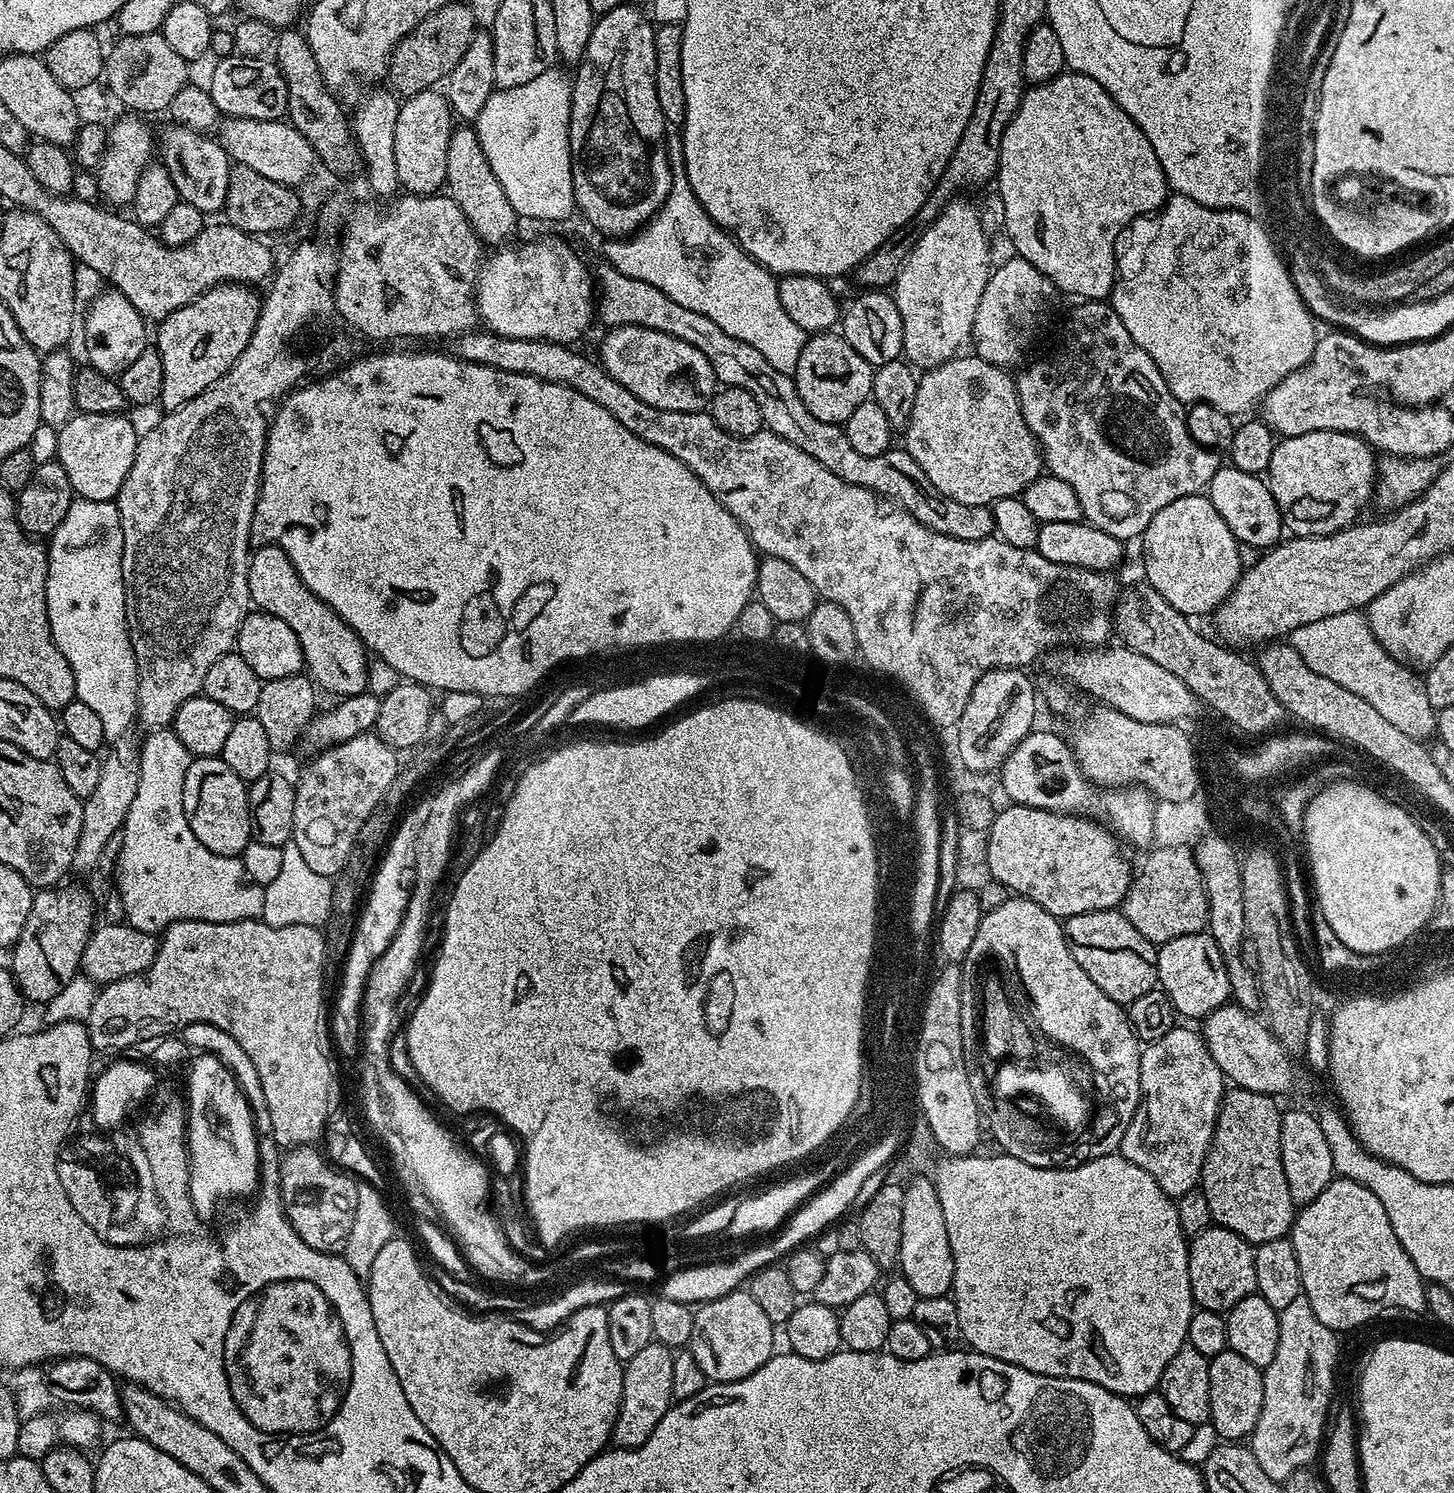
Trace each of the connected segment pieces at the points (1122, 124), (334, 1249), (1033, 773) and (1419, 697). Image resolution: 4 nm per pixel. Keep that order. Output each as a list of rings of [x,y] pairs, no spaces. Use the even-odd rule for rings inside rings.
[[[1065,70],[1044,84],[1031,85],[1020,99],[1014,118],[1002,134],[1000,167],[995,183],[1000,183],[1004,203],[1004,228],[1012,239],[1015,255],[1038,266],[1061,293],[1069,292],[1084,300],[1107,301],[1116,280],[1116,239],[1134,218],[1159,212],[1170,189],[1150,146],[1150,138],[1106,94],[1094,78]]]
[[[303,1144],[283,1153],[280,1161],[280,1202],[284,1205],[294,1234],[298,1234],[298,1238],[302,1238],[310,1250],[329,1254],[345,1251],[354,1225],[357,1201],[357,1181],[351,1175],[337,1171],[319,1147]]]
[[[1029,732],[1004,760],[998,770],[1000,784],[1013,804],[1041,808],[1051,812],[1066,812],[1073,816],[1087,816],[1111,830],[1128,844],[1153,843],[1154,797],[1139,786],[1106,788],[1097,786],[1082,774],[1069,741],[1052,732]]]
[[[1363,611],[1334,614],[1330,618],[1318,618],[1318,622],[1309,622],[1306,626],[1298,626],[1298,630],[1290,633],[1290,642],[1294,650],[1322,678],[1330,678],[1330,682],[1338,682],[1350,694],[1358,694],[1358,698],[1366,698],[1386,722],[1398,726],[1402,734],[1410,734],[1410,738],[1421,742],[1427,741],[1436,731],[1437,709],[1430,706],[1430,698],[1426,698],[1426,686],[1413,669],[1400,663],[1385,650],[1374,638],[1372,625]]]

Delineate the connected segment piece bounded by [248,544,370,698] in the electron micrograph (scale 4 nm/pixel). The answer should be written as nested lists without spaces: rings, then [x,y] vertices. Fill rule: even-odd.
[[[279,544],[263,545],[248,558],[250,598],[259,611],[282,618],[302,646],[307,675],[321,689],[333,692],[336,698],[356,696],[369,687],[368,659],[364,643],[329,604],[322,602],[302,582],[292,560]],[[324,687],[324,688],[323,688]]]

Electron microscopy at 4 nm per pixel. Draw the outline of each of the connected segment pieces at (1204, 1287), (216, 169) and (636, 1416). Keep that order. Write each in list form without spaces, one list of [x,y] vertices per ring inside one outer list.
[[[1209,1226],[1191,1237],[1188,1245],[1190,1290],[1196,1308],[1227,1314],[1239,1300],[1256,1292],[1256,1275],[1252,1265],[1254,1248],[1247,1240],[1228,1228]]]
[[[168,122],[168,125],[158,132],[158,148],[159,151],[160,148],[164,151],[162,157],[164,169],[168,171],[170,178],[174,178],[174,186],[181,201],[205,214],[223,213],[226,190],[230,190],[233,161],[228,159],[219,139],[202,132],[195,132],[184,124]]]
[[[650,1343],[642,1346],[634,1358],[624,1364],[622,1398],[616,1421],[612,1427],[611,1443],[617,1448],[641,1448],[650,1438],[654,1426],[662,1422],[662,1414],[672,1407],[674,1401],[670,1390],[674,1362],[673,1349],[664,1344]]]

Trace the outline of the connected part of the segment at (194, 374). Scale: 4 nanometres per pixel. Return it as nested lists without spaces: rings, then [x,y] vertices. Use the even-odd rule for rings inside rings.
[[[219,284],[159,321],[154,347],[162,358],[159,403],[164,404],[165,413],[182,407],[190,398],[198,398],[202,390],[218,382],[238,362],[258,322],[262,300],[256,292],[255,287],[247,284]]]

